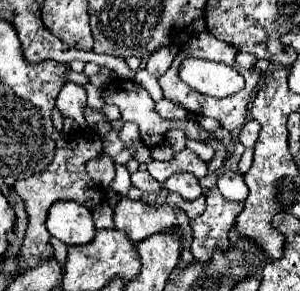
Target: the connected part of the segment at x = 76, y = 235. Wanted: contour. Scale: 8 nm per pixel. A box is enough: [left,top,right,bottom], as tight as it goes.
[47,201,95,245]

